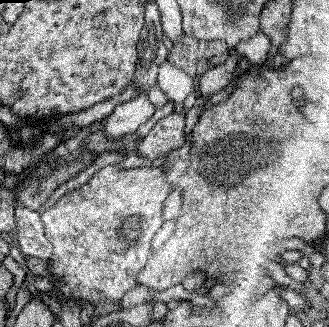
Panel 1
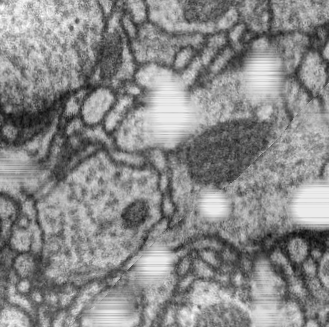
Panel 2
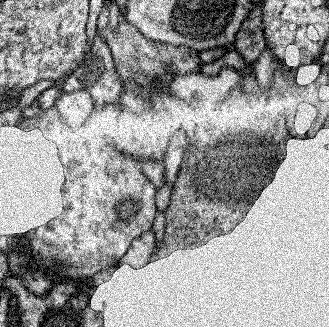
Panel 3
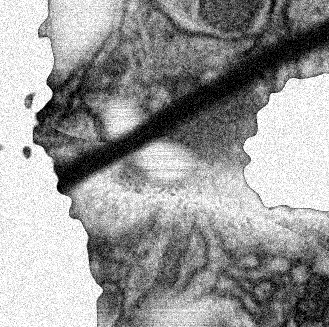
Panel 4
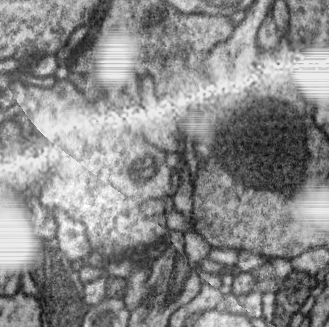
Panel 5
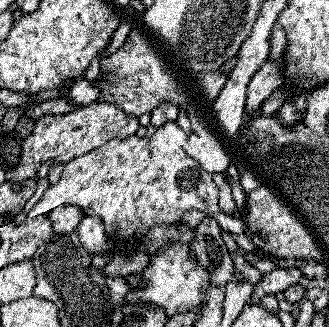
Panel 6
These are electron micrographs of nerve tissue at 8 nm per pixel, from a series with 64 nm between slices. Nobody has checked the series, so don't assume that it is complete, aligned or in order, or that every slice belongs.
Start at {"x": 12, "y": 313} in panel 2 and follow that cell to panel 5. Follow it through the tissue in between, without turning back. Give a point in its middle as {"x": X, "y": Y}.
{"x": 13, "y": 324}

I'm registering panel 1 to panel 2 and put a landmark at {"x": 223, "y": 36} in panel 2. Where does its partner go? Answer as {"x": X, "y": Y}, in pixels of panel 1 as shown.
{"x": 245, "y": 50}

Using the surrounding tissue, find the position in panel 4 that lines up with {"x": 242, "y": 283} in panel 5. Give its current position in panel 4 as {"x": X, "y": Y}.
{"x": 264, "y": 289}

